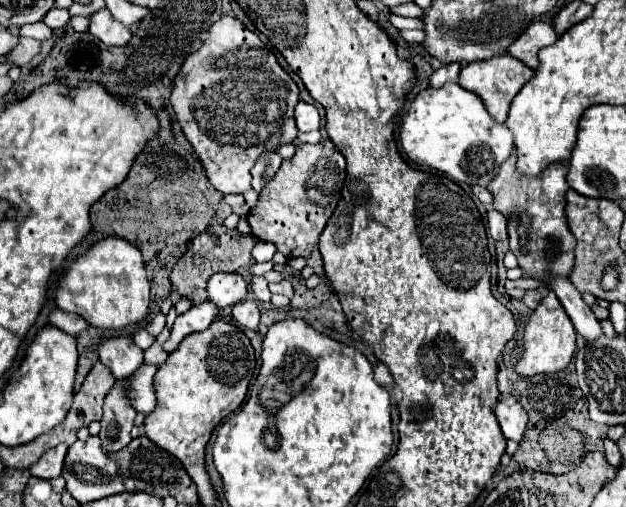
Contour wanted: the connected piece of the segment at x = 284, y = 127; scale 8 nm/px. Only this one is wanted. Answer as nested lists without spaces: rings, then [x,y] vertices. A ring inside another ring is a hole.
[[[223,16],[209,28],[209,36],[203,46],[185,60],[177,74],[171,100],[177,122],[201,158],[209,182],[223,194],[245,194],[251,190],[251,168],[255,160],[263,152],[275,152],[281,144],[291,144],[297,138],[293,118],[293,110],[299,102],[297,84],[281,68],[275,54],[261,44],[259,36],[235,16]]]

